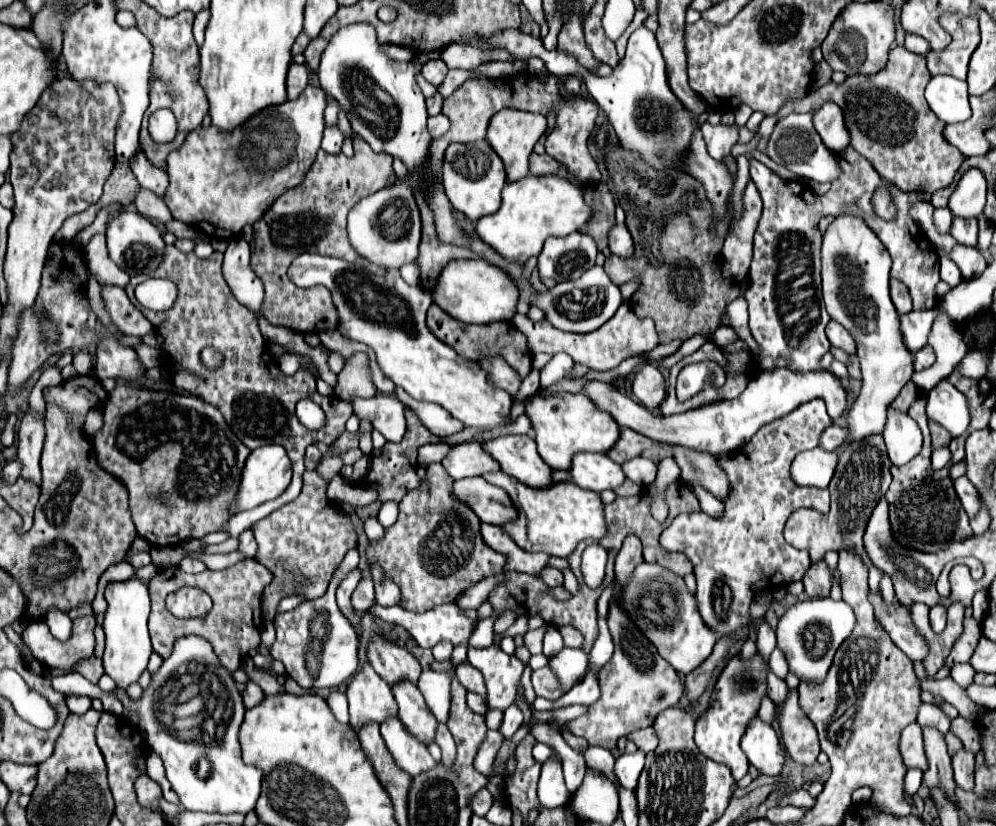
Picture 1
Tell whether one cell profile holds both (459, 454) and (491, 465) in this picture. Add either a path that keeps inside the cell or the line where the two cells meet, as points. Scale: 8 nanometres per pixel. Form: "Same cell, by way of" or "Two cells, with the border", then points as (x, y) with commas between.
Same cell, by way of (475, 456)

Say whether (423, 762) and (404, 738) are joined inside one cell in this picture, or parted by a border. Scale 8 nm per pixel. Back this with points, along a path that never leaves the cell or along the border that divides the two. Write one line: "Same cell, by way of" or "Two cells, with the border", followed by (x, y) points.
Same cell, by way of (407, 758)

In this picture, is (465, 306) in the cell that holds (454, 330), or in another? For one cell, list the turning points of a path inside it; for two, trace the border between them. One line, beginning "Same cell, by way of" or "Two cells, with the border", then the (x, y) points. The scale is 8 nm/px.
Two cells, with the border (433, 302), (442, 311), (464, 323), (486, 324), (496, 322), (497, 320), (511, 321)

